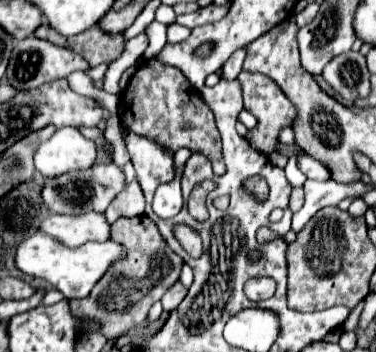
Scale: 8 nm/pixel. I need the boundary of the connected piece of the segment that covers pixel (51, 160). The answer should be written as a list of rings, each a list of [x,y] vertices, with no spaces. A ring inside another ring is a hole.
[[[60,128],[52,134],[50,140],[42,142],[34,154],[34,166],[42,176],[54,178],[68,170],[86,170],[96,160],[96,146],[92,140],[84,138],[76,128]]]

